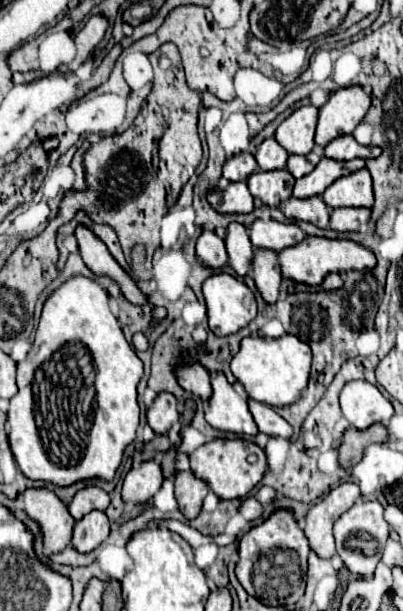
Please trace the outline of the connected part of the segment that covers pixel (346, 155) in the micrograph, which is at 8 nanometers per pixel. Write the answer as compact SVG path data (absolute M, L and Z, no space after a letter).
M339 136L333 142L329 142L323 150L323 156L331 160L353 160L353 158L377 158L381 154L379 148L361 146L355 142L353 136Z

